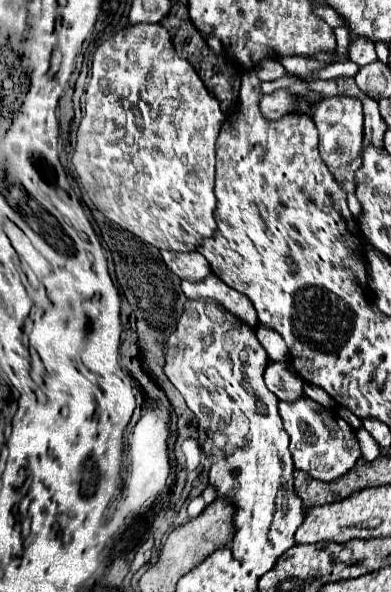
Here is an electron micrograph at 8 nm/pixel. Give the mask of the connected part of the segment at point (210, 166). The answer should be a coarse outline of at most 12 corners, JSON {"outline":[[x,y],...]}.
{"outline":[[161,25],[101,43],[73,165],[157,249],[215,233],[219,101]]}

